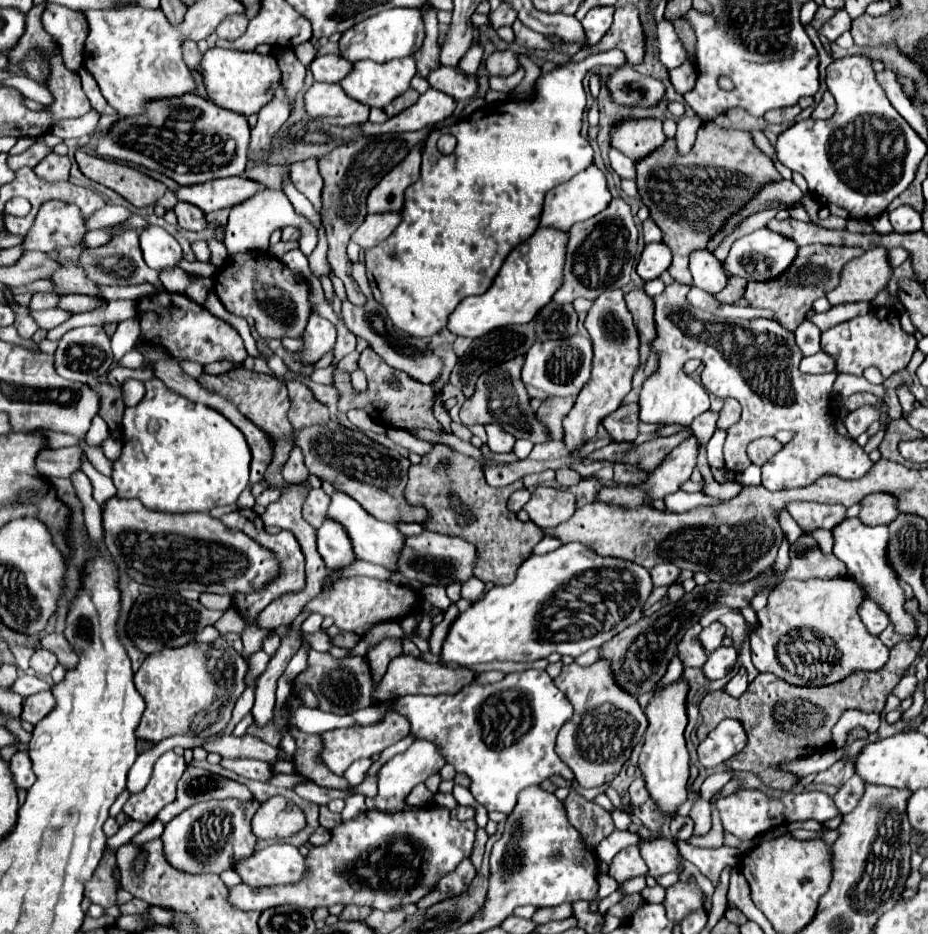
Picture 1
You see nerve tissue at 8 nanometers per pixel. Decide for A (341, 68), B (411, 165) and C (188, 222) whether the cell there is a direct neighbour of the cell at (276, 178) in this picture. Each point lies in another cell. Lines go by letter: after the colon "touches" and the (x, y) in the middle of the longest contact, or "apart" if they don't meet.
A: apart
B: apart
C: apart

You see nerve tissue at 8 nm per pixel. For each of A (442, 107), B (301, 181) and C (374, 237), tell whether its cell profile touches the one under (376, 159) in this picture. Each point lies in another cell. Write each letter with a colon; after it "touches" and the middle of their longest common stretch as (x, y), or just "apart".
A: touches (397, 132)
B: touches (323, 185)
C: touches (358, 227)

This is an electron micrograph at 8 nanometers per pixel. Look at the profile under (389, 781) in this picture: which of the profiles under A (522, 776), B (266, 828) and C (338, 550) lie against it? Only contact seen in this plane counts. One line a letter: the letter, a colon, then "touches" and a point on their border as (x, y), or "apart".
A: touches (435, 747)
B: apart
C: apart

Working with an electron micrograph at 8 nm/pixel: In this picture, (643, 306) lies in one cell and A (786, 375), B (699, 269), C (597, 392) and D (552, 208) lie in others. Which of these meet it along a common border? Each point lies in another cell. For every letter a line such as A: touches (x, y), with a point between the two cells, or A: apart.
A: touches (655, 325)
B: apart
C: touches (635, 327)
D: apart

